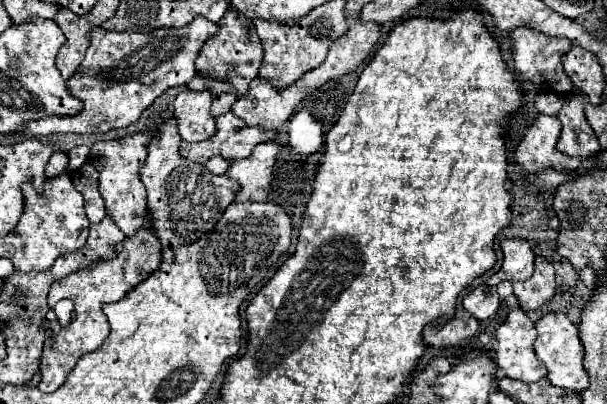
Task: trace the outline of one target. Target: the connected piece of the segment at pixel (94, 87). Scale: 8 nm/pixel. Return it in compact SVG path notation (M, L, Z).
M202 16L194 18L188 26L184 28L158 28L150 34L142 34L142 32L108 32L102 28L94 28L90 32L90 48L86 52L86 58L82 62L82 66L78 68L78 72L68 80L68 88L74 96L78 96L80 100L84 100L84 110L82 114L76 116L50 116L50 118L42 118L38 122L30 122L26 124L26 128L22 130L22 134L18 136L50 136L50 134L58 134L58 132L76 132L76 134L98 134L98 132L108 132L108 130L116 130L116 128L126 128L134 122L140 120L140 116L154 104L154 100L158 96L162 96L168 88L180 86L180 84L188 84L194 76L196 76L196 66L194 60L202 48L202 44L214 36L218 32L218 26Z

